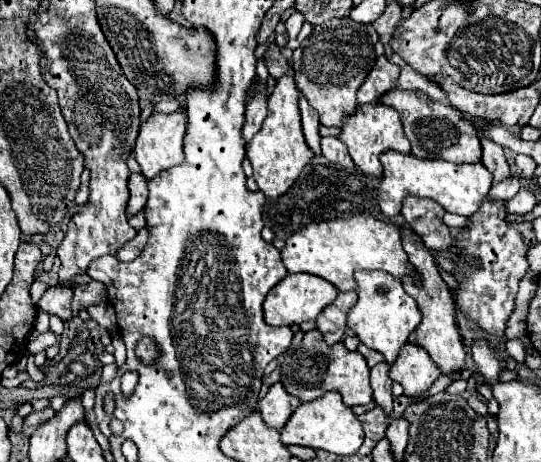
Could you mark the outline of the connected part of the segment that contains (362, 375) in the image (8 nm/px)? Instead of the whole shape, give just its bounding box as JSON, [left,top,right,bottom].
[279,330,373,408]

